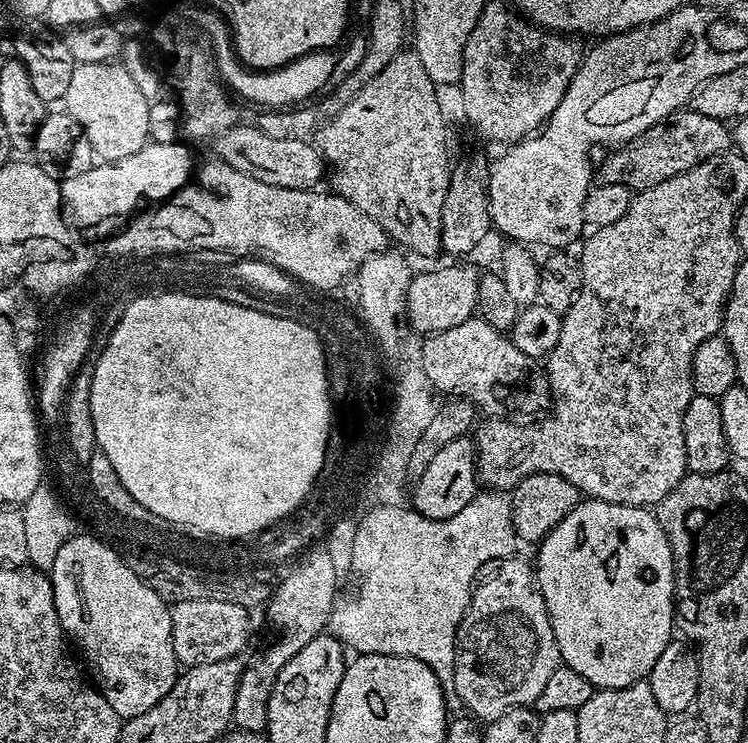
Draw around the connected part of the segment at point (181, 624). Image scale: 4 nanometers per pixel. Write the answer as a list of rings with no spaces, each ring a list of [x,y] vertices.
[[[198,598],[192,601],[180,601],[171,605],[170,634],[174,642],[176,663],[180,666],[209,664],[219,660],[228,660],[231,656],[240,656],[252,636],[250,612],[234,602],[211,601],[210,598]]]

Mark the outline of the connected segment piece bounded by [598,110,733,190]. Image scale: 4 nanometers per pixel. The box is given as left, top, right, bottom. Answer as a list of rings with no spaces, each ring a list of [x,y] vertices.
[[[681,110],[670,114],[662,124],[638,134],[638,138],[613,147],[601,164],[599,161],[598,180],[602,184],[621,184],[629,190],[658,186],[658,182],[666,182],[666,178],[674,178],[710,158],[723,156],[732,147],[732,134],[725,121]]]

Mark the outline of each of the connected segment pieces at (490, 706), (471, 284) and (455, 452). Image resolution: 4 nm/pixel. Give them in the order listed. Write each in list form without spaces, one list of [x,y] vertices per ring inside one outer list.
[[[520,554],[491,560],[480,567],[480,575],[472,590],[466,614],[456,631],[456,673],[454,686],[460,695],[460,703],[477,721],[491,722],[511,708],[535,705],[538,694],[546,686],[550,674],[561,667],[558,642],[554,638],[552,616],[544,601],[544,593],[536,583],[536,574]]]
[[[452,262],[449,268],[436,268],[433,272],[417,271],[408,287],[407,323],[412,323],[416,332],[431,334],[462,326],[462,322],[473,319],[478,305],[478,282],[481,273],[472,268],[459,268]]]
[[[459,436],[432,453],[432,457],[427,457],[425,470],[415,477],[416,485],[411,485],[410,504],[426,518],[445,520],[458,514],[478,494],[476,445],[468,436]]]

